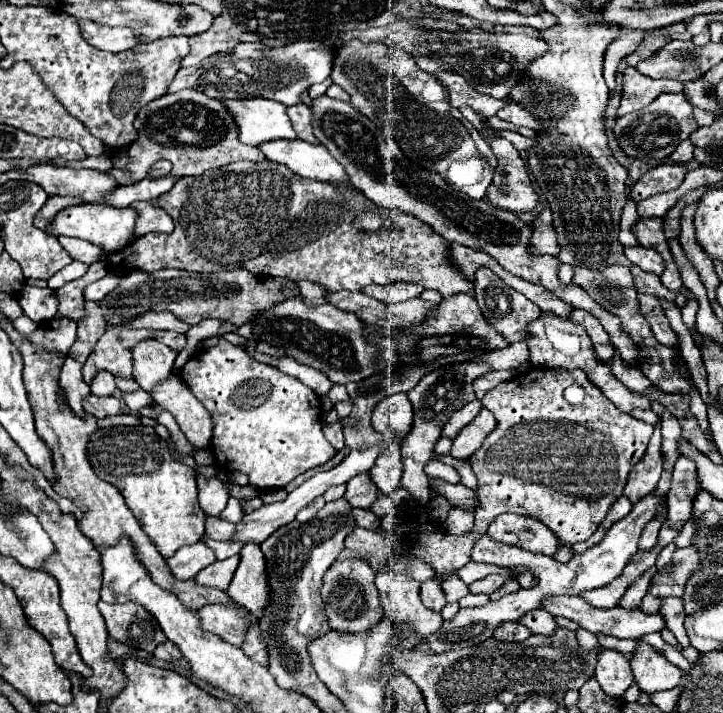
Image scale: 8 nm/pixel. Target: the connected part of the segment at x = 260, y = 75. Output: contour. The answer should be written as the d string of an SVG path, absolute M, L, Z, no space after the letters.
M297 41L283 47L267 47L263 43L239 43L227 53L217 53L203 59L195 67L179 69L167 93L197 89L213 99L251 99L267 97L283 105L295 105L301 93L311 85L325 81L331 75L335 47L329 41Z

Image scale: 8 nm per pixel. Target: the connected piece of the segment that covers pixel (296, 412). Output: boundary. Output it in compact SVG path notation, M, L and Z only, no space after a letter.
M219 339L217 347L191 357L183 365L181 377L211 415L211 451L221 471L241 471L249 477L249 485L257 489L279 489L291 483L299 473L323 465L335 455L335 449L321 431L321 401L315 391L303 385L299 379L281 373L277 367L253 359L241 347Z

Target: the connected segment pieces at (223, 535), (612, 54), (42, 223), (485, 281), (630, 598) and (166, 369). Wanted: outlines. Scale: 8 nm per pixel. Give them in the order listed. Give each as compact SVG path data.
M207 517L205 521L205 535L217 541L227 541L229 537L235 535L235 523L227 523L219 517Z
M625 31L615 43L611 43L611 47L607 47L607 53L605 53L605 81L609 85L609 89L615 89L615 71L617 71L617 65L621 61L621 57L633 53L639 45L639 35L643 35L643 31Z
M53 195L53 197L49 197L49 199L45 201L45 205L39 209L39 213L35 215L35 227L37 227L37 229L45 229L47 223L49 223L61 209L71 207L71 205L79 205L79 203L83 203L83 199L71 197L71 195L65 195L65 197Z
M479 267L475 271L475 299L477 299L483 315L487 315L487 321L493 327L499 327L499 331L503 331L503 335L507 335L507 339L511 339L511 341L527 341L529 339L527 325L541 317L541 311L539 311L539 307L535 307L535 303L531 303L519 291L507 287L499 279L499 275L495 275L487 267Z
M651 567L651 569L647 571L647 575L643 575L643 579L635 581L635 583L625 591L623 599L619 601L619 607L623 607L623 609L639 609L641 599L647 595L651 575L655 575L655 567Z
M145 339L131 347L133 355L133 379L145 391L151 391L155 383L167 379L173 373L173 361L179 351L155 341Z

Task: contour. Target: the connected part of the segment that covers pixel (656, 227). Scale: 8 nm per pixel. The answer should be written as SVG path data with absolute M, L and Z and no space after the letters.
M639 217L637 225L633 227L633 233L635 233L639 245L655 249L665 259L665 253L669 253L669 245L667 245L667 239L663 235L663 219L659 219L659 217Z

